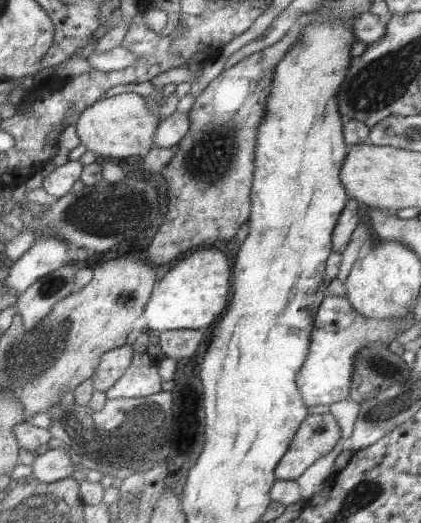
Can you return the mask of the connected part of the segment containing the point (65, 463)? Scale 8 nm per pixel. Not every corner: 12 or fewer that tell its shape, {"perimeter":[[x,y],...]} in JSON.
{"perimeter":[[44,448],[34,457],[39,482],[70,477],[73,465],[65,448]]}

